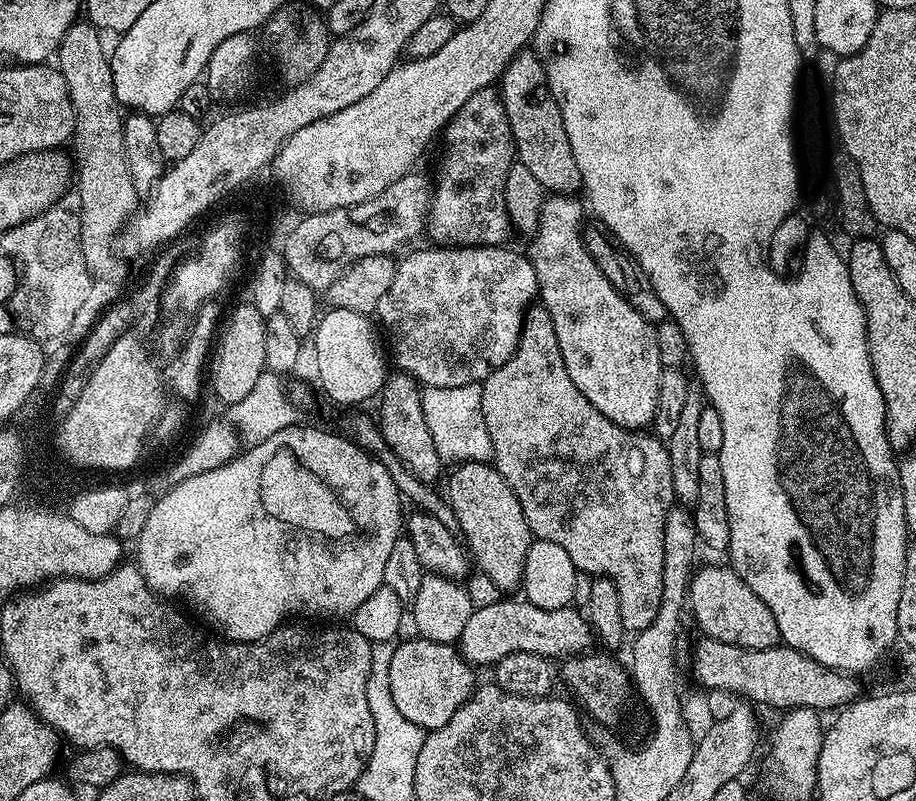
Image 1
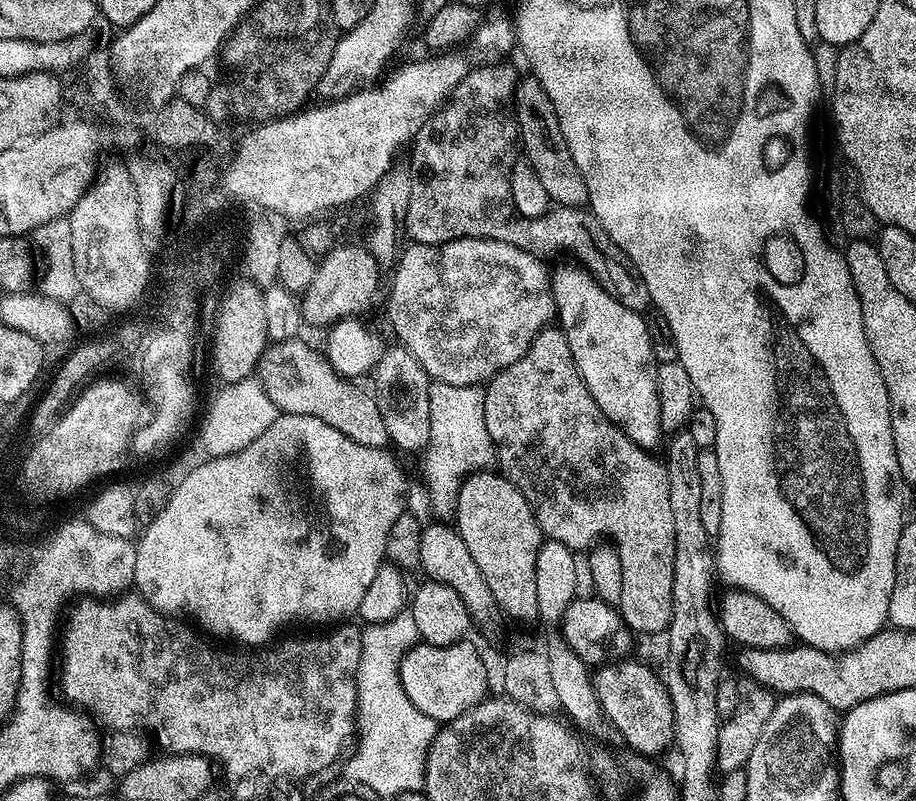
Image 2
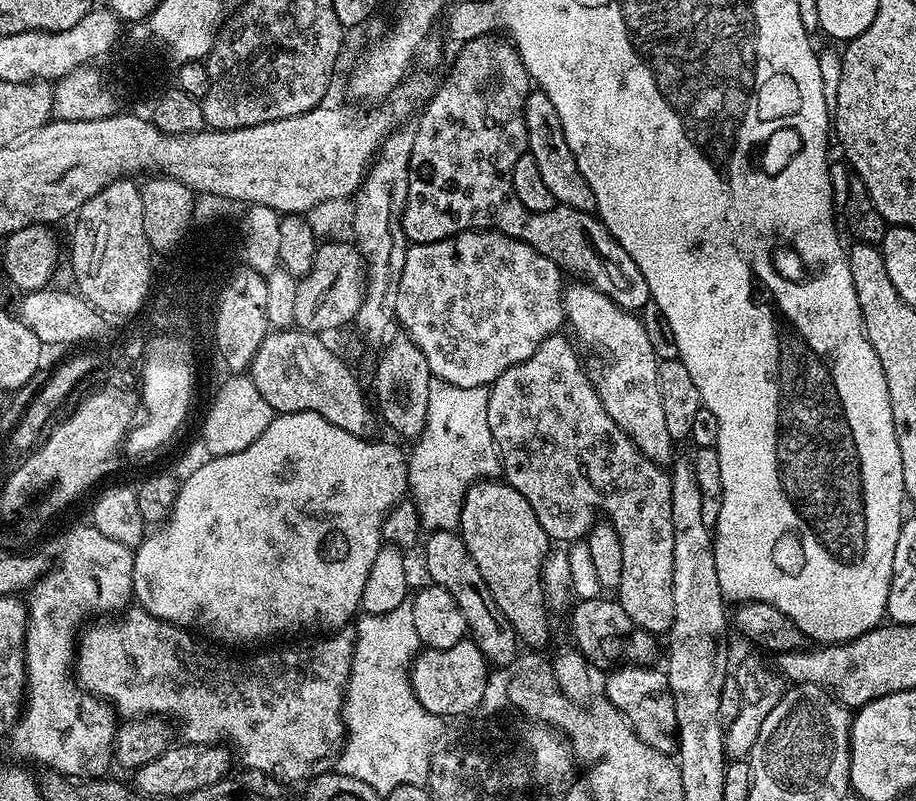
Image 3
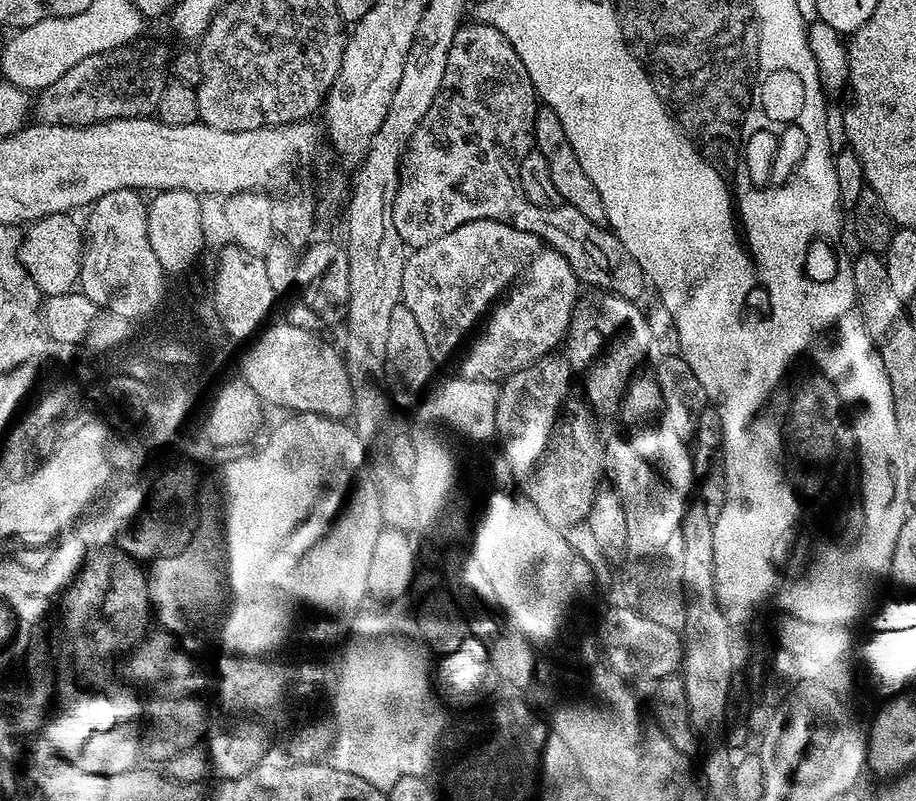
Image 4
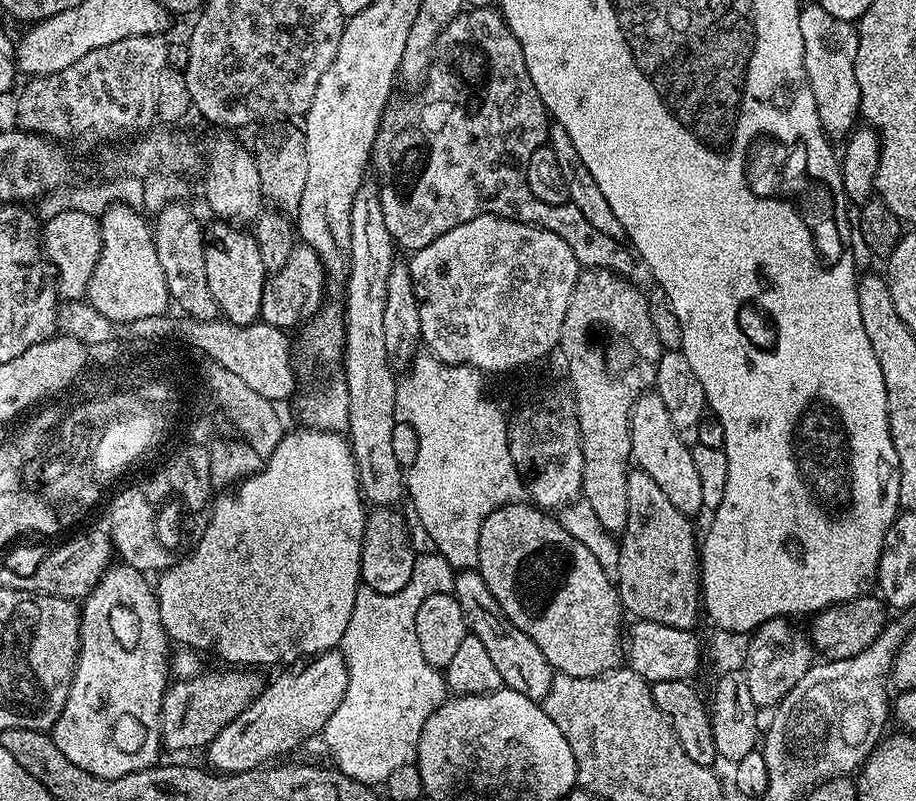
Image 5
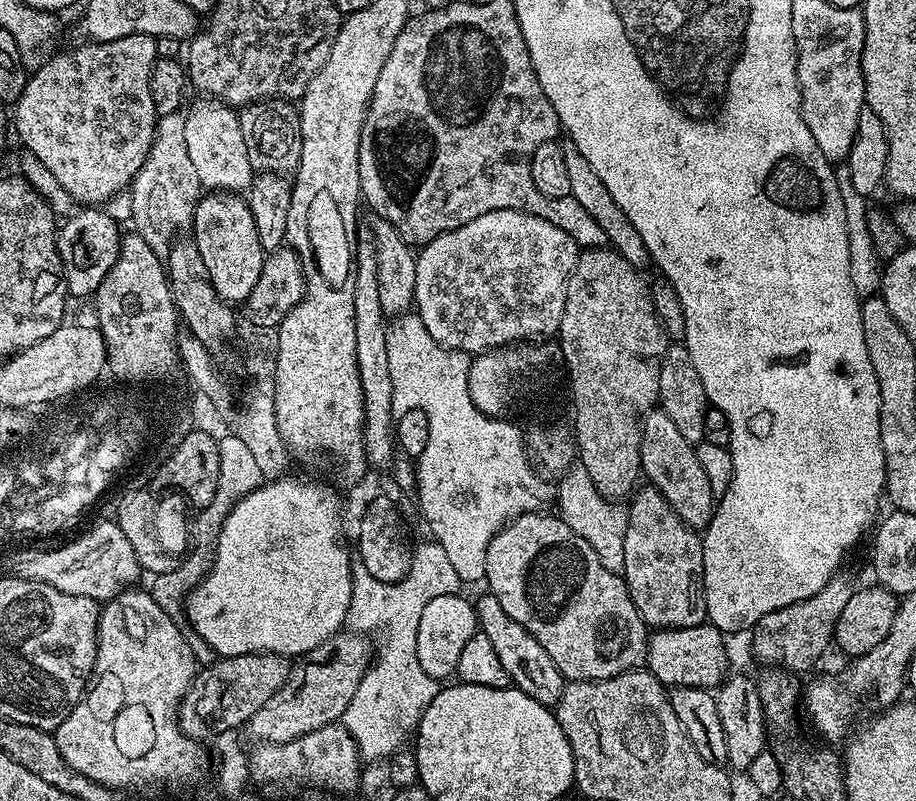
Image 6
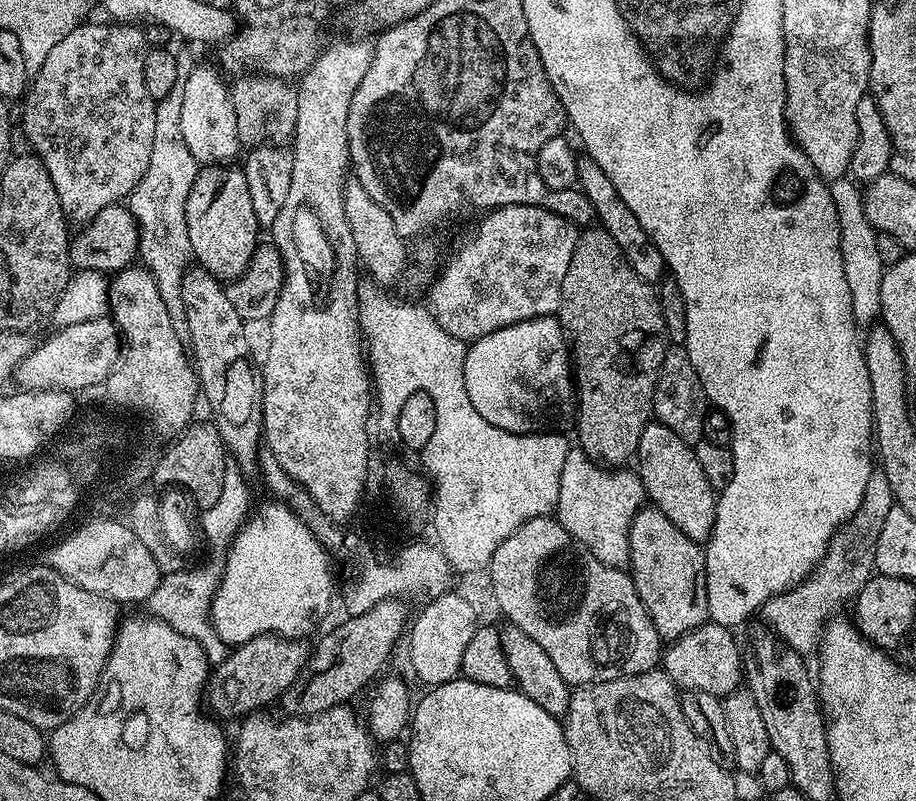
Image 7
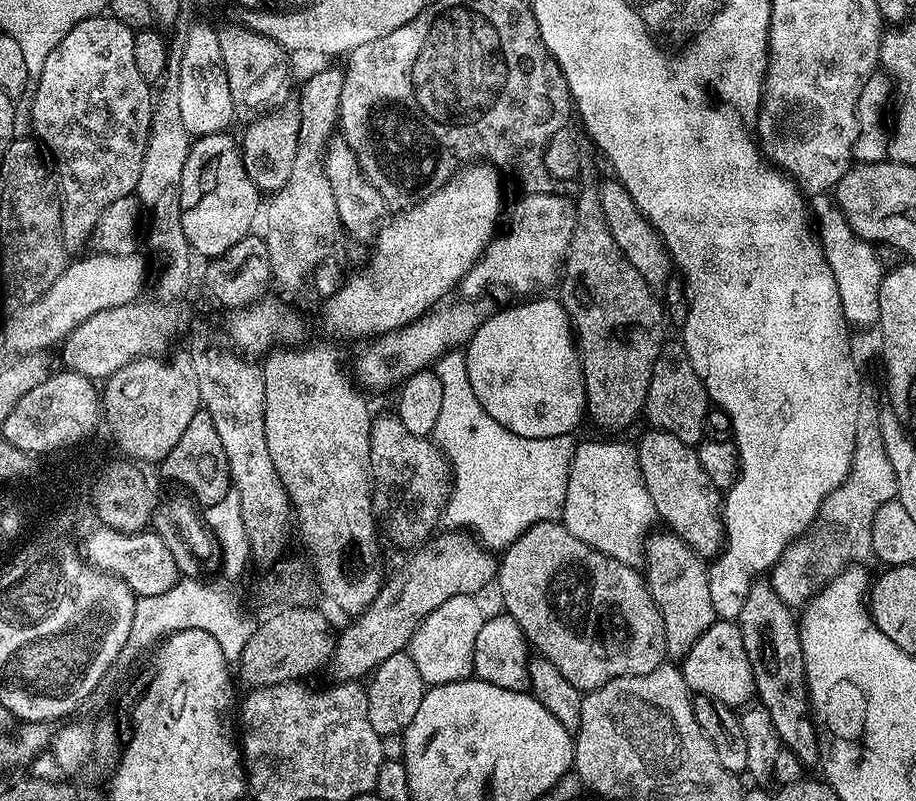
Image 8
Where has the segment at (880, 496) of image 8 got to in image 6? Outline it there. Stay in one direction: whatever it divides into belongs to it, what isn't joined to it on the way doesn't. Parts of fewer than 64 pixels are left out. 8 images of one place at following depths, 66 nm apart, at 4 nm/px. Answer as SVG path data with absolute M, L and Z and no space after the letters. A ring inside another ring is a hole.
M837 574L817 596L806 598L802 602L794 602L790 606L782 606L780 610L774 610L766 614L766 618L758 618L756 625L750 630L752 636L752 652L764 664L772 664L773 669L787 670L792 674L801 674L807 668L812 668L820 660L820 655L827 650L828 644L833 643L838 614L842 614L842 609L846 607L846 602L856 593L857 585L851 584L844 577L844 574Z

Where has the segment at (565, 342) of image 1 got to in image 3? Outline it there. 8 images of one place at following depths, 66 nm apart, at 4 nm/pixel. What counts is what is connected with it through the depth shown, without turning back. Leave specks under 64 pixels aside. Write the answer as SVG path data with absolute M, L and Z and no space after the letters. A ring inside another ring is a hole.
M572 283L564 289L566 324L569 329L572 327L571 335L581 349L596 344L596 361L593 362L592 368L590 367L590 379L596 385L596 393L602 406L606 406L606 414L614 418L617 426L632 439L634 446L643 456L661 466L671 465L674 459L674 441L670 430L666 430L666 410L662 410L662 394L658 390L658 361L650 346L650 338L646 338L643 319L624 308L619 308L609 296L599 292L591 284Z

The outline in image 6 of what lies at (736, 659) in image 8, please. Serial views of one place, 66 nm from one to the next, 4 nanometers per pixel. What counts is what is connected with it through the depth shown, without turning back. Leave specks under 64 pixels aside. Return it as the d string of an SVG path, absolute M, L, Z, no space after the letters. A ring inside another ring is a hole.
M707 622L699 624L698 626L690 626L689 628L661 628L659 630L653 631L648 637L648 658L646 661L647 671L651 672L654 678L658 678L660 683L667 686L669 689L673 688L706 688L709 690L715 689L717 685L725 679L726 671L724 672L724 667L728 664L728 656L724 653L724 640L725 637L714 625Z

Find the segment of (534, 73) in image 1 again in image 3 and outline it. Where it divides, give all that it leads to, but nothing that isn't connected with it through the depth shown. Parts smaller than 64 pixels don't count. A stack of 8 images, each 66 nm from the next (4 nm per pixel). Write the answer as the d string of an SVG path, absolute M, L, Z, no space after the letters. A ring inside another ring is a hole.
M539 90L529 91L524 103L524 118L526 120L526 138L528 139L527 155L538 162L538 170L550 194L554 194L557 205L583 212L595 209L594 190L590 190L590 182L582 178L582 170L578 170L578 162L574 162L574 154L570 154L570 146L566 146L566 134L562 134L562 122L554 111L550 98Z

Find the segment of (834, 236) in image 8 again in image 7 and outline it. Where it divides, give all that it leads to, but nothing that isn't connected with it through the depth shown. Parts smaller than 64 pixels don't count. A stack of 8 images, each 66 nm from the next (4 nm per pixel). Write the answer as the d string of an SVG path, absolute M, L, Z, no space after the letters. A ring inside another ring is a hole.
M845 174L829 181L829 188L839 218L839 242L842 262L846 270L846 284L850 288L851 308L854 310L857 323L868 326L880 314L881 284L886 267L879 257L878 233L865 216L863 191L853 177Z

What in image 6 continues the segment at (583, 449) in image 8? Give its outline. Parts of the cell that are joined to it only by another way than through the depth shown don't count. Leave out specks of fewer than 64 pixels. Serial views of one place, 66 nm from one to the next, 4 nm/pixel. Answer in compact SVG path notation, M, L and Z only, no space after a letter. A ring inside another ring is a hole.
M573 466L559 477L560 483L560 509L558 515L561 520L583 538L590 550L598 554L598 562L606 566L606 570L623 573L626 562L626 526L628 514L625 505L620 502L609 502L604 495L592 485L586 470L579 466Z

